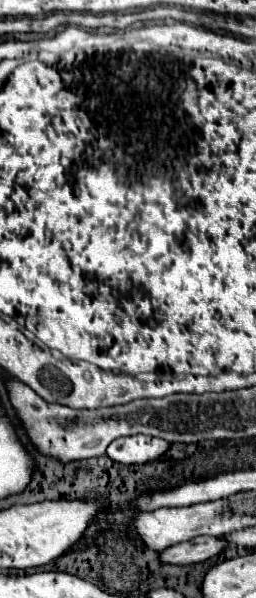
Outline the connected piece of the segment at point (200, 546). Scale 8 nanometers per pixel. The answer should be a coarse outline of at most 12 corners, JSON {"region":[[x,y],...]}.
{"region":[[197,536],[165,548],[161,564],[203,562],[229,546],[215,536]]}

